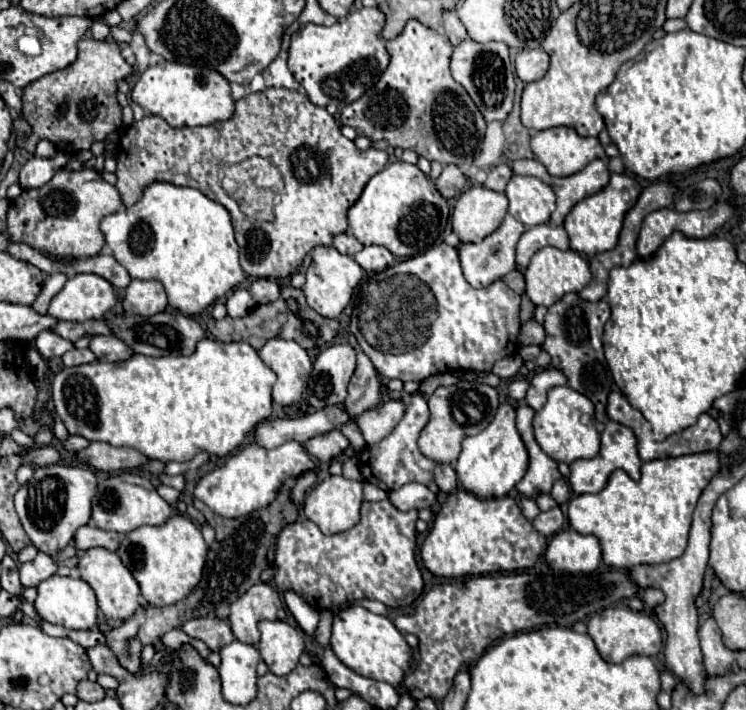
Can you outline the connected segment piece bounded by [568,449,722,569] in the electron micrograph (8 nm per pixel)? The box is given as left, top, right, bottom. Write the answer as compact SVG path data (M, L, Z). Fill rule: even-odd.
M718 449L648 461L642 465L640 481L632 481L626 471L616 469L600 493L578 495L570 501L570 525L582 535L598 537L608 567L630 569L634 565L668 563L684 553L698 497L720 471Z

